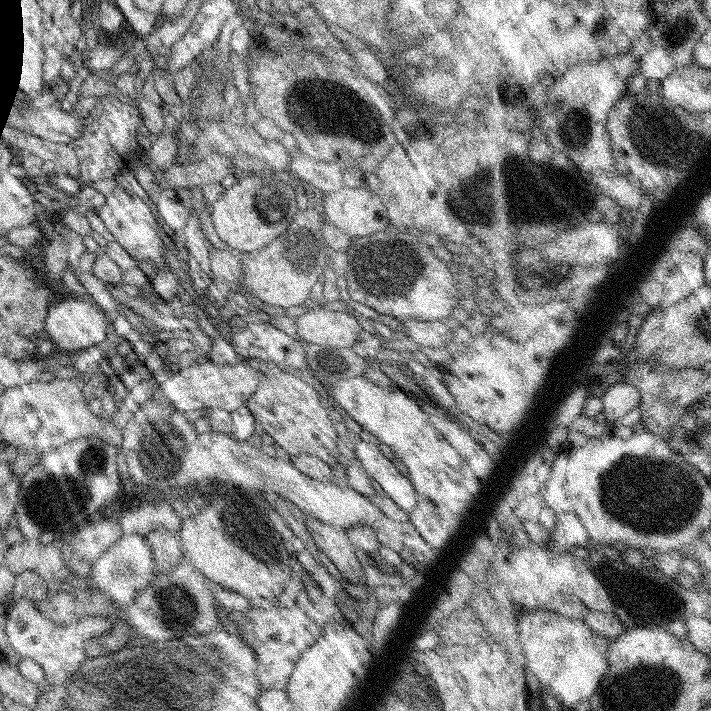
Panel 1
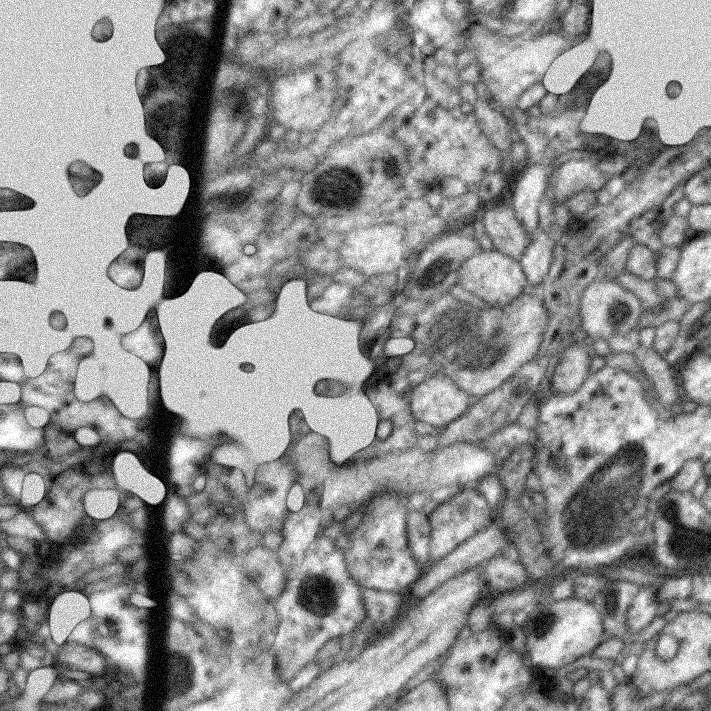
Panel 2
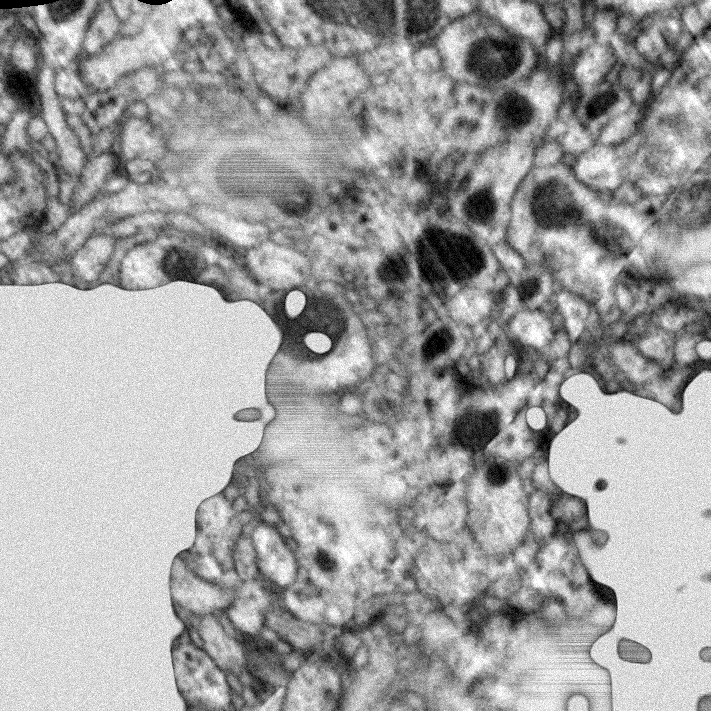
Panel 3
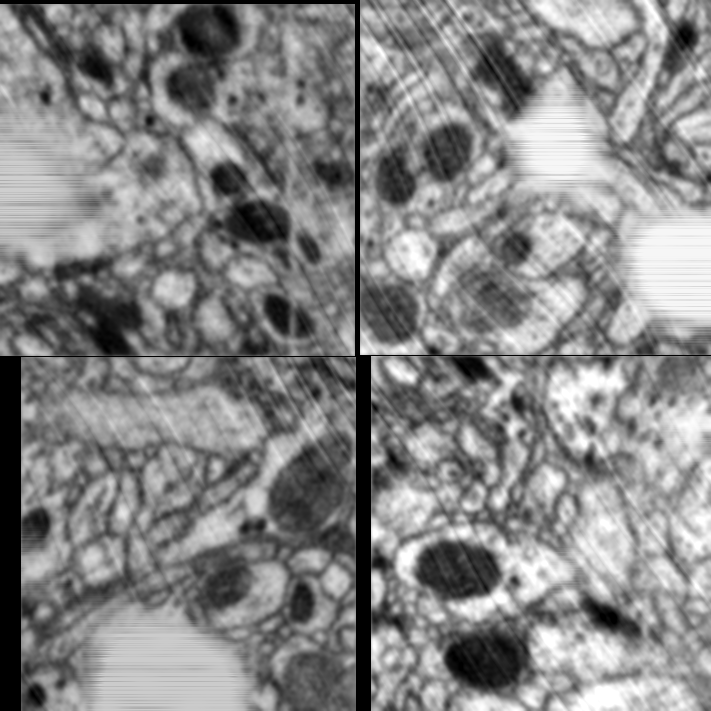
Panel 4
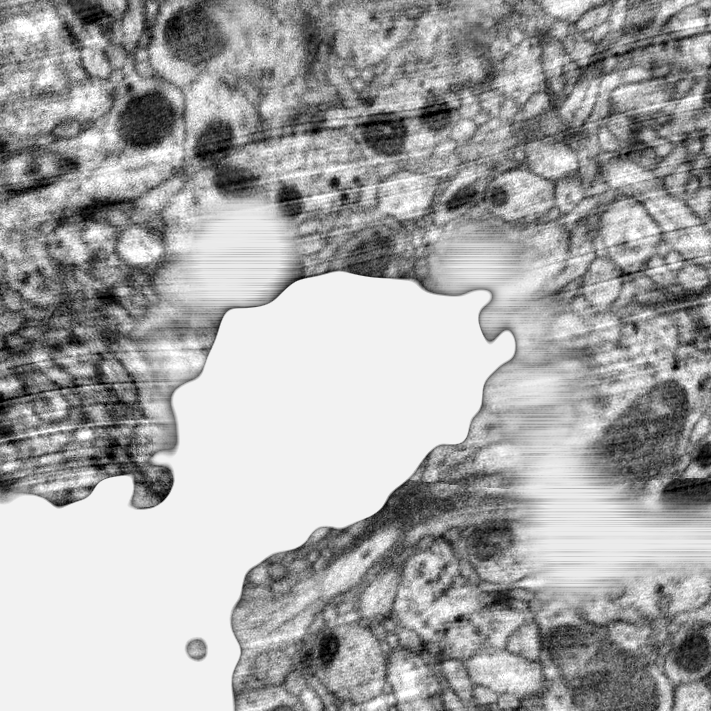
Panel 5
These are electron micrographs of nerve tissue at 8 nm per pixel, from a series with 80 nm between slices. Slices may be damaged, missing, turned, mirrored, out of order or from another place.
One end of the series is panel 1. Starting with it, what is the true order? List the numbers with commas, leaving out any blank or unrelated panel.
1, 3, 4, 5, 2

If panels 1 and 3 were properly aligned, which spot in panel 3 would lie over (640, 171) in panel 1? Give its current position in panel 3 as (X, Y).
(529, 236)

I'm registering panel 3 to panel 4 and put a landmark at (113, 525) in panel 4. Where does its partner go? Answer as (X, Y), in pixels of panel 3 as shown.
(256, 566)

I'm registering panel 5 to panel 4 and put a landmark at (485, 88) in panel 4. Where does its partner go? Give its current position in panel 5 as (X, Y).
(466, 63)

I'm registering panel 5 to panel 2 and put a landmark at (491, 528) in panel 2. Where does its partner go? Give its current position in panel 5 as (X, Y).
(494, 446)

